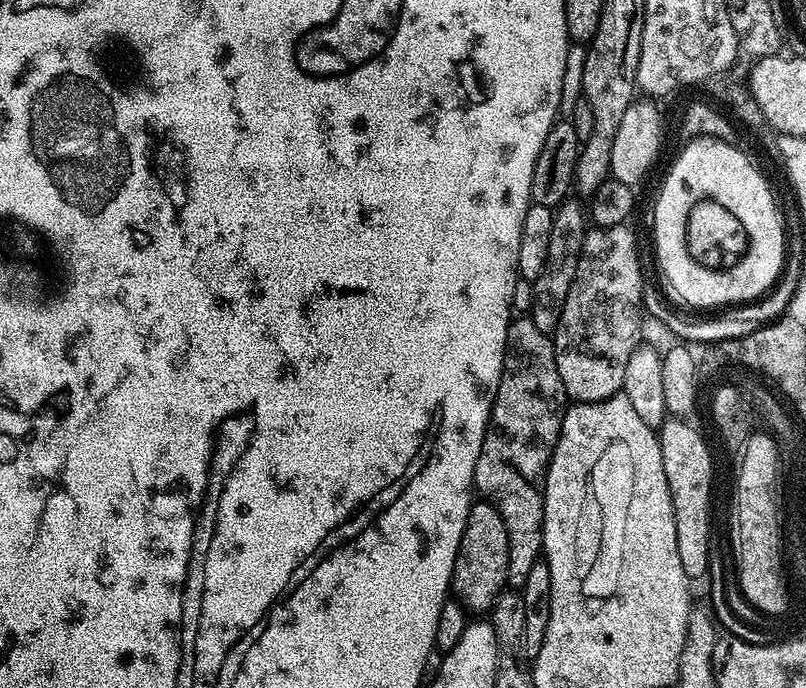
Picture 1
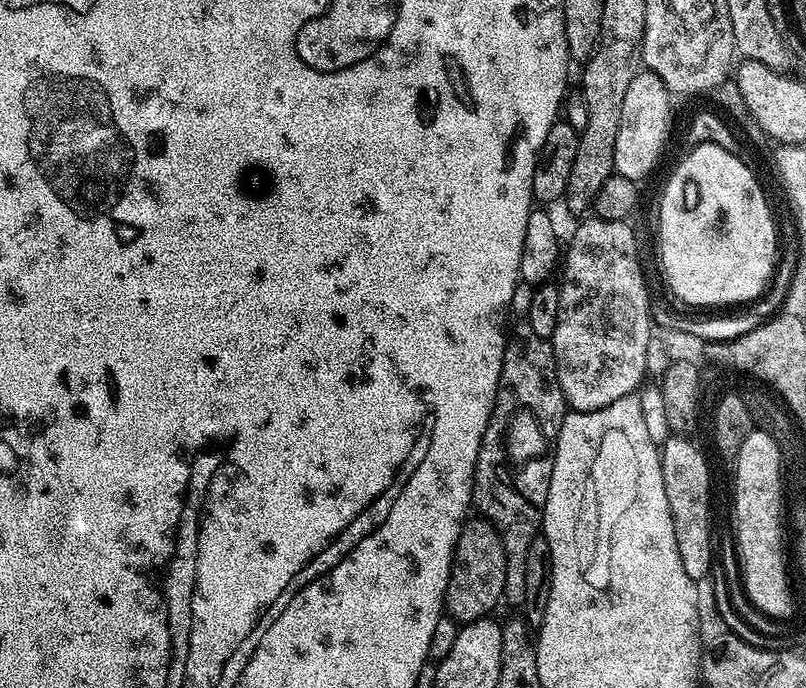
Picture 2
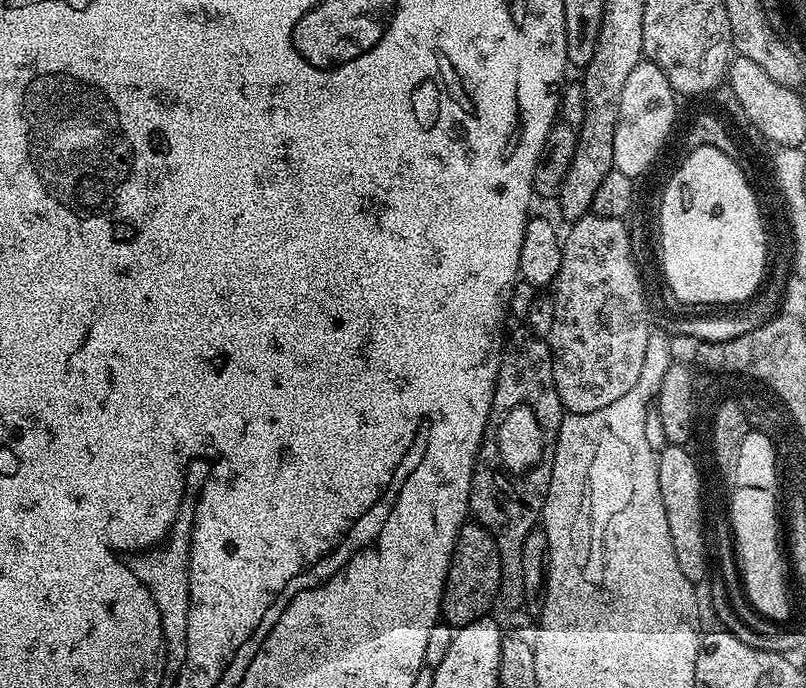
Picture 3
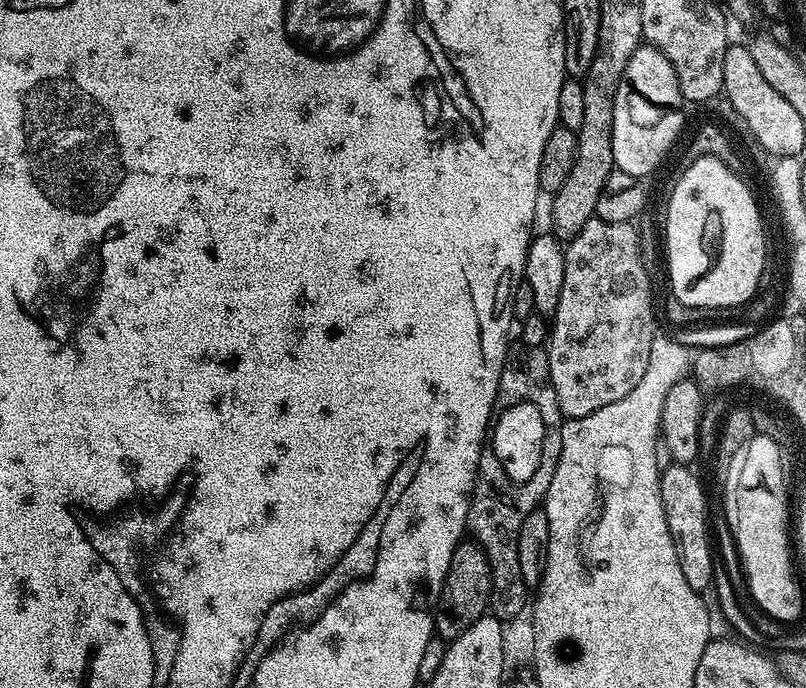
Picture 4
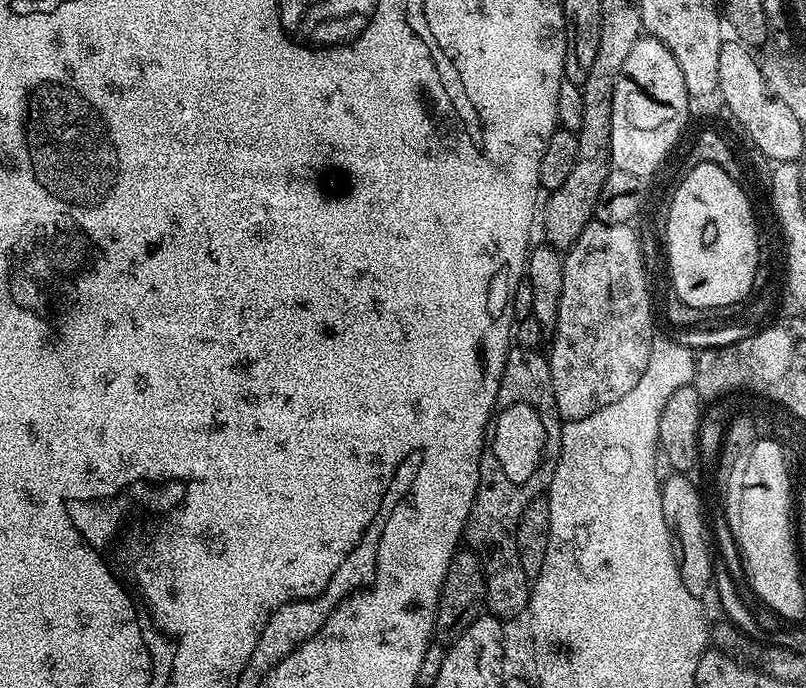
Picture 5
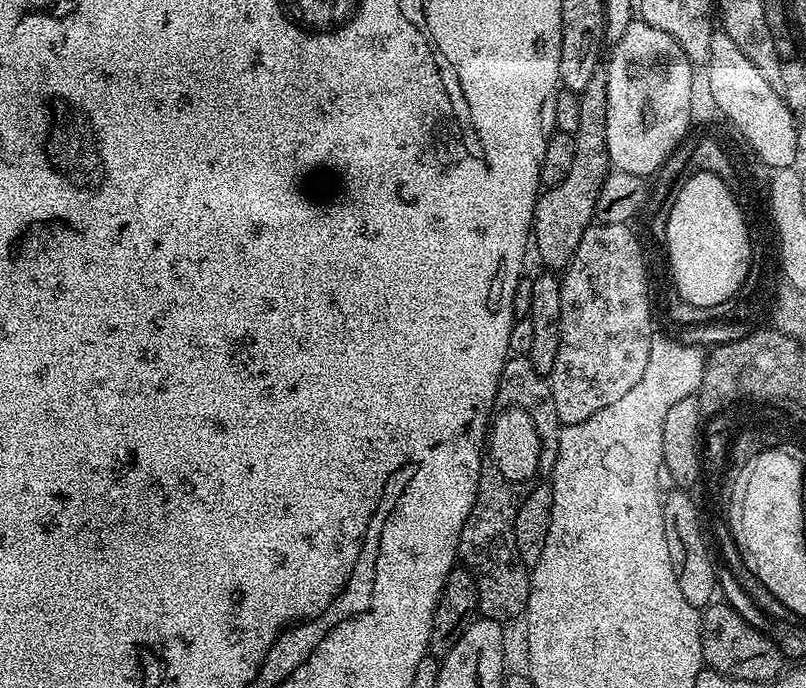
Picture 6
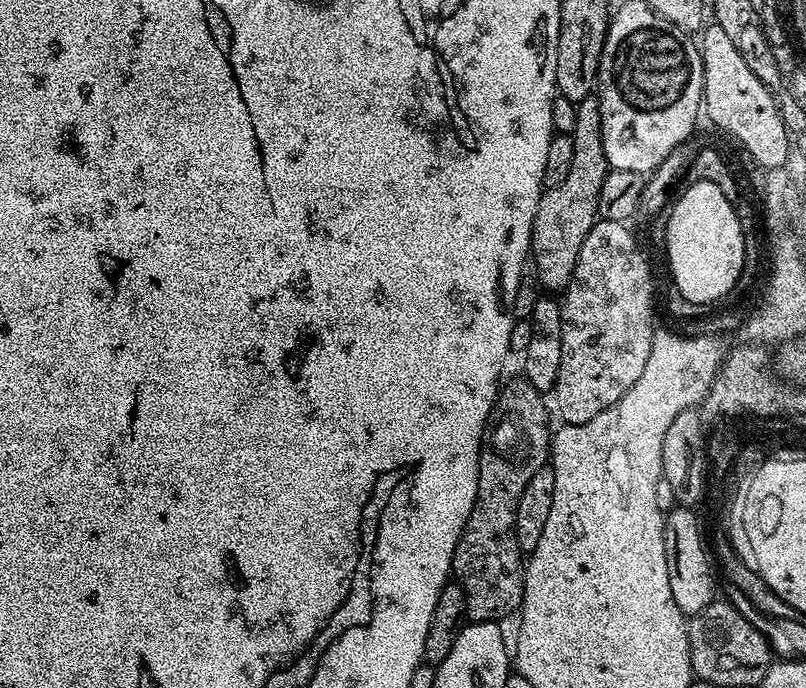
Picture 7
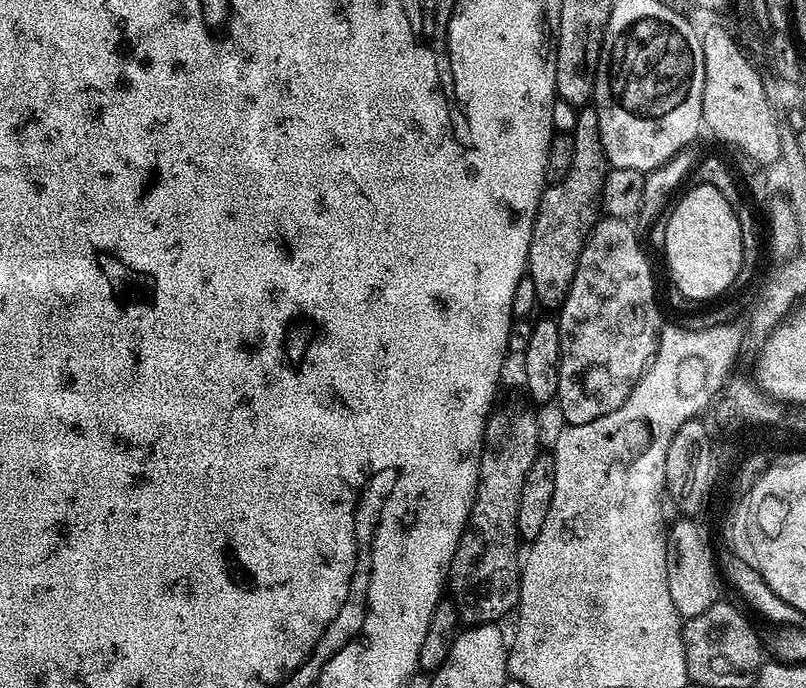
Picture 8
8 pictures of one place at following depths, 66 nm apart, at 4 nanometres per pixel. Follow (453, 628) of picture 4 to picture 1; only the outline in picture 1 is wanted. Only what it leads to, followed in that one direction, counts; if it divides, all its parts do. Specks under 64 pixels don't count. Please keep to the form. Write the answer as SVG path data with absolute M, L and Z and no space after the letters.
M487 502L473 503L468 511L466 526L462 534L462 542L458 546L458 554L454 558L452 571L451 595L455 603L462 605L469 613L491 613L496 599L505 591L508 582L508 539L506 526Z

